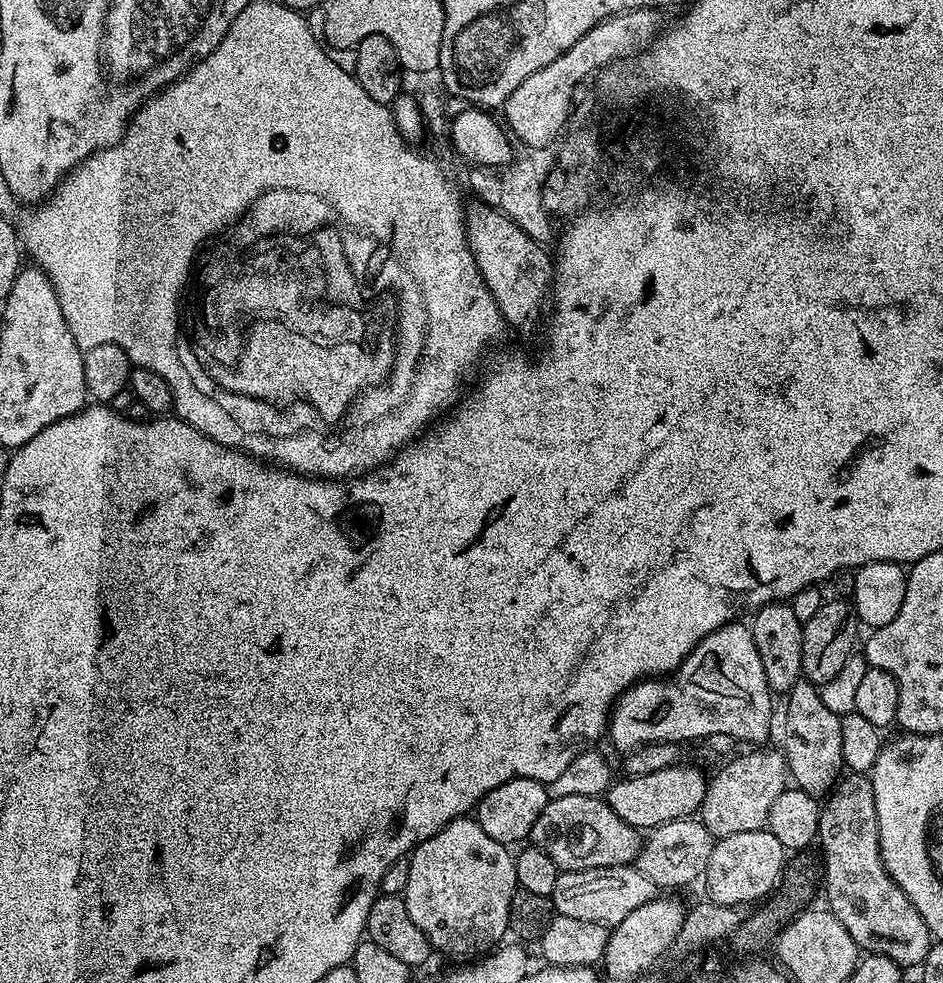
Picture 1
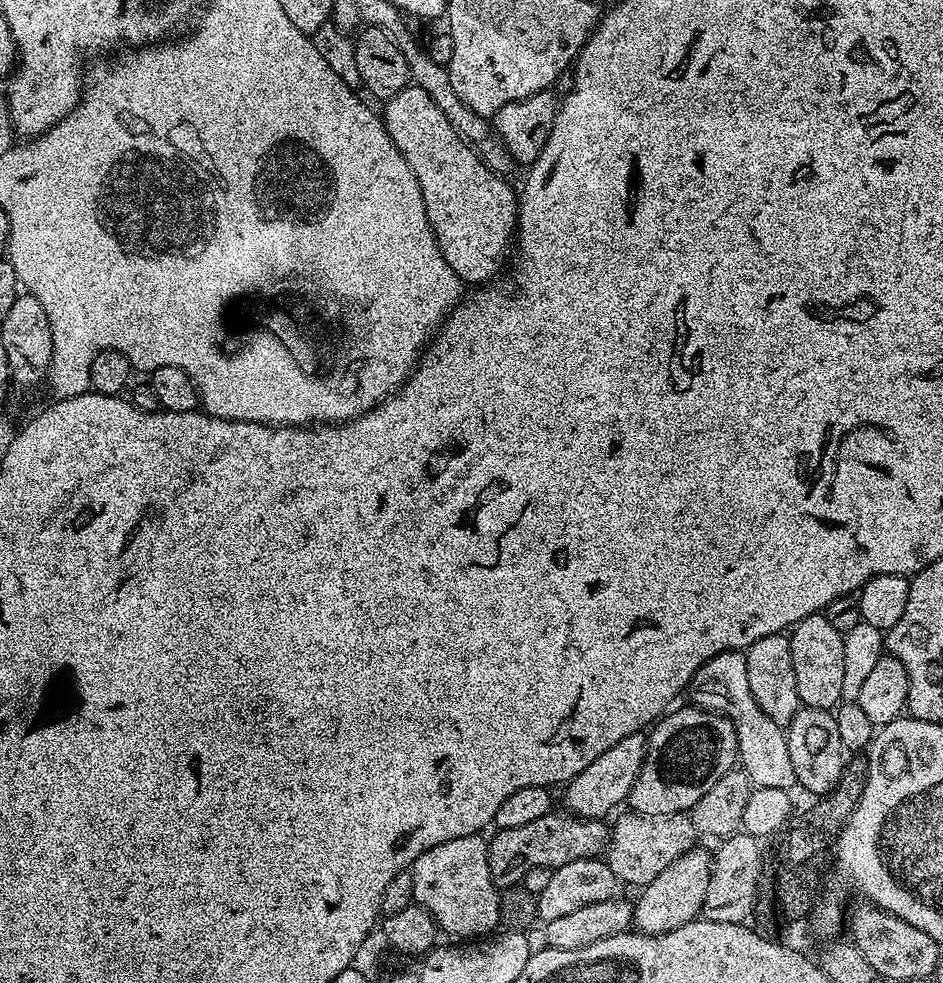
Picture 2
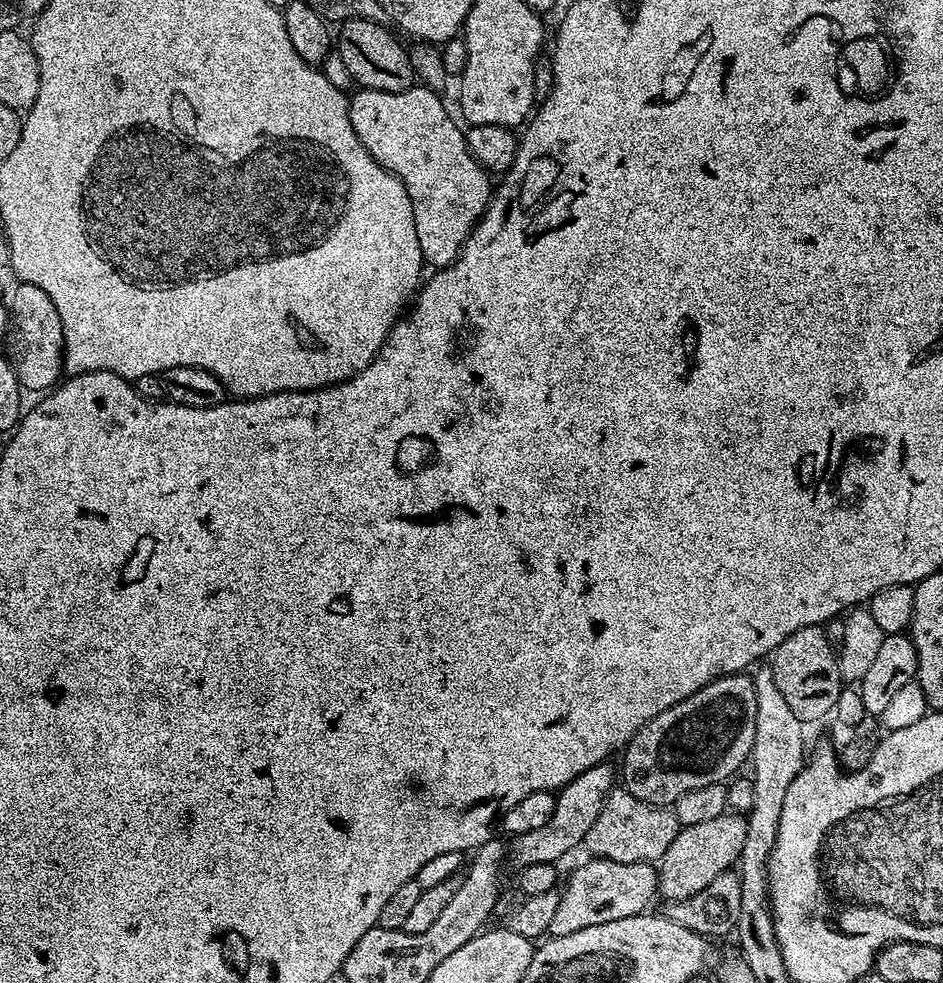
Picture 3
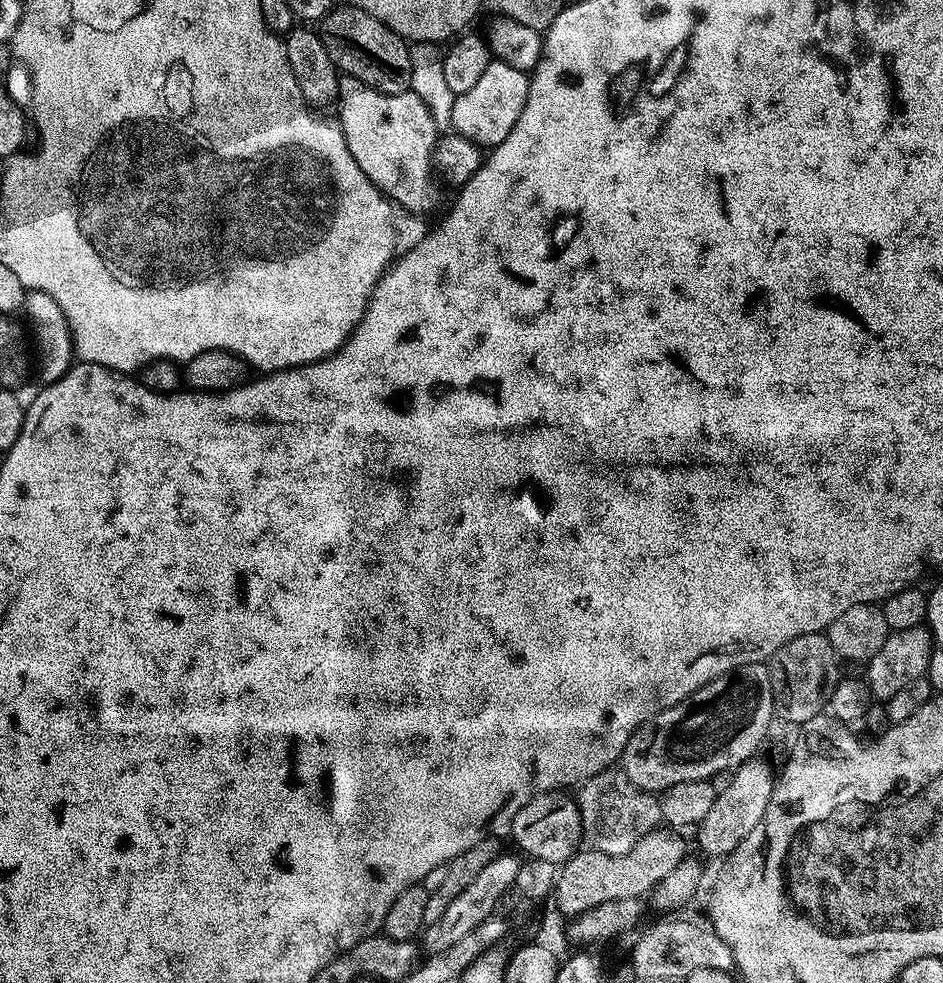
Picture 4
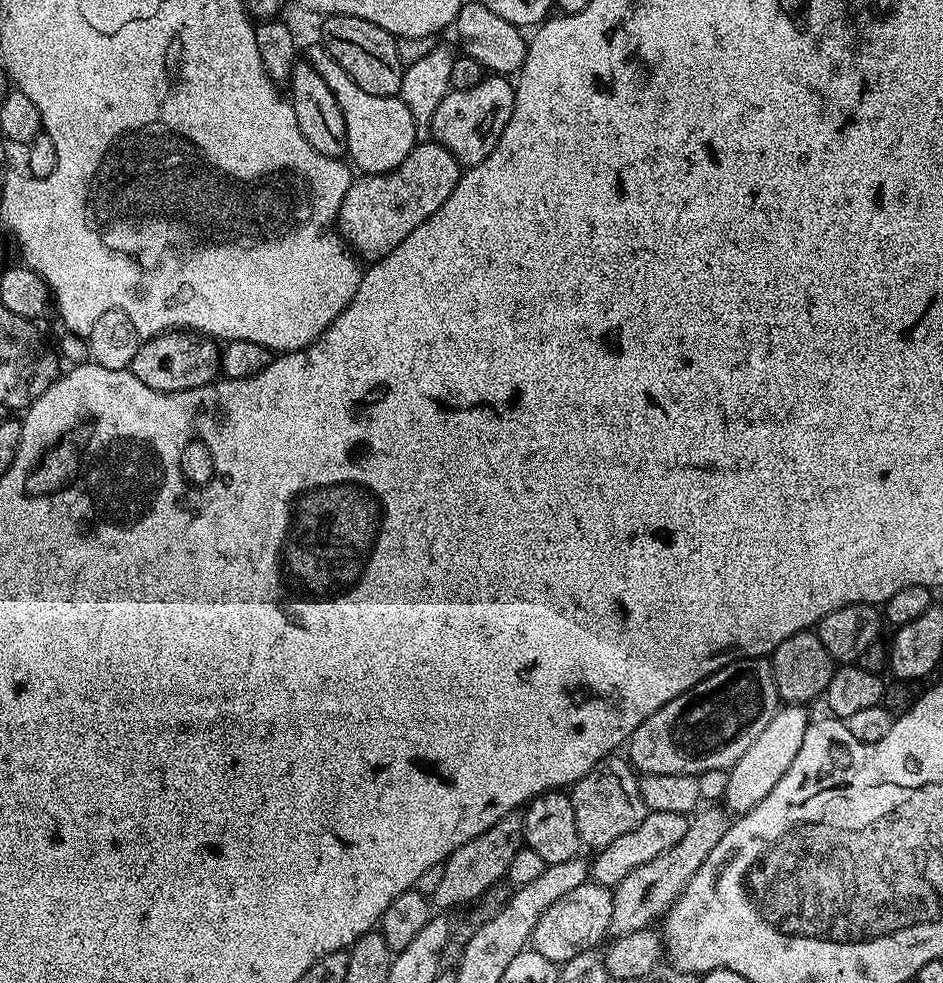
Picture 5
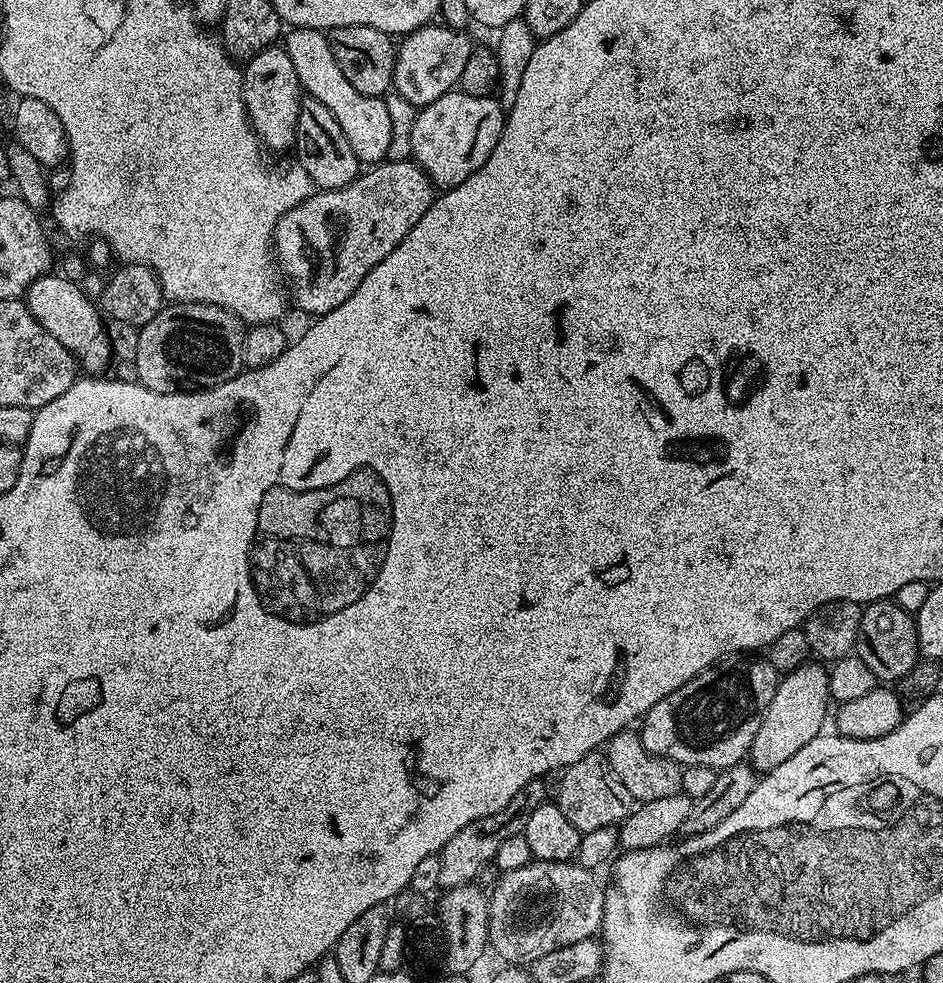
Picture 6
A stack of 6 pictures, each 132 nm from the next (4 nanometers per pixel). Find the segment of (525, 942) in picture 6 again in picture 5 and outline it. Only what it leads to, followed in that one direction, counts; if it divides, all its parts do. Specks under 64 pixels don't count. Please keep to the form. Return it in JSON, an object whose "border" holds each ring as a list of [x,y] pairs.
{"border":[[[589,882],[562,894],[554,906],[541,912],[530,939],[531,951],[542,954],[551,964],[567,965],[578,954],[589,951],[600,939],[608,936],[612,893],[603,884]]]}

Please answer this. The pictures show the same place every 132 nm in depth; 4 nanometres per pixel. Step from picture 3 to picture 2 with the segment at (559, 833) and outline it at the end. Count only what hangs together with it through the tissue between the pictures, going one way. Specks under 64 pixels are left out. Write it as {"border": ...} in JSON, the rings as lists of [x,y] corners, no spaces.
{"border":[[[639,731],[622,738],[618,746],[610,746],[606,754],[598,754],[598,758],[594,758],[594,762],[590,762],[590,766],[586,766],[582,774],[568,781],[563,789],[563,807],[571,815],[580,816],[583,820],[598,820],[607,817],[607,812],[615,813],[627,801],[630,790],[642,770],[647,749],[648,737],[643,731]]]}

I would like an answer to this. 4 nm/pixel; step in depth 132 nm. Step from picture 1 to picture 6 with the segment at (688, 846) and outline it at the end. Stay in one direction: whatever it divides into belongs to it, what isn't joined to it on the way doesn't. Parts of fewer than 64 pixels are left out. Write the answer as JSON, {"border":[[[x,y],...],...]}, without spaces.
{"border":[[[599,751],[591,752],[586,758],[563,769],[560,778],[560,789],[554,796],[555,803],[560,805],[562,814],[566,814],[570,826],[574,826],[581,834],[618,826],[634,807],[630,790],[626,790],[618,774],[614,774],[607,755]]]}

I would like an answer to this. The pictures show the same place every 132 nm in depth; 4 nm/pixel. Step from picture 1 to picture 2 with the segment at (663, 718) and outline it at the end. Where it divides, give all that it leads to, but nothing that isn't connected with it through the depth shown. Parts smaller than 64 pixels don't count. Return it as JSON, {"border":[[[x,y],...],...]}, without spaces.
{"border":[[[743,651],[723,652],[714,658],[710,658],[694,674],[694,678],[688,683],[686,696],[697,708],[705,708],[708,712],[719,712],[734,726],[736,731],[736,750],[738,764],[746,775],[748,781],[758,788],[782,788],[791,789],[796,784],[793,763],[790,762],[790,753],[787,749],[785,729],[774,722],[772,718],[766,718],[762,714],[762,706],[754,702],[754,690],[750,690],[750,677],[746,674],[746,658]]]}

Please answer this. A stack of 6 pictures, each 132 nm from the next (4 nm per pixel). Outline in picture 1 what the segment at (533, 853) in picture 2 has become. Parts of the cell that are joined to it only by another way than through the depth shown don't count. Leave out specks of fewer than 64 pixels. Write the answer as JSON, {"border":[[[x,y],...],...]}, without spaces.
{"border":[[[566,794],[566,798],[549,799],[546,810],[542,810],[542,814],[538,814],[538,822],[534,822],[531,839],[542,842],[544,851],[554,858],[561,872],[581,872],[591,868],[631,865],[640,855],[642,832],[622,822],[622,818],[610,810],[607,799]]]}

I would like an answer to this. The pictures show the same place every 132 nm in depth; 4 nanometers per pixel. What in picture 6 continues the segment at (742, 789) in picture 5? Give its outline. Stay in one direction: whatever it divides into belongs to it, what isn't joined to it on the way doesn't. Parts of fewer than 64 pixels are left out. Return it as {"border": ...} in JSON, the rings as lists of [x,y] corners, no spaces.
{"border":[[[809,662],[798,666],[793,672],[779,677],[774,698],[770,698],[770,706],[766,706],[766,714],[762,718],[762,726],[758,726],[758,734],[754,734],[752,749],[747,759],[757,773],[773,772],[782,762],[794,758],[806,742],[825,731],[824,719],[828,716],[828,668],[820,662]]]}

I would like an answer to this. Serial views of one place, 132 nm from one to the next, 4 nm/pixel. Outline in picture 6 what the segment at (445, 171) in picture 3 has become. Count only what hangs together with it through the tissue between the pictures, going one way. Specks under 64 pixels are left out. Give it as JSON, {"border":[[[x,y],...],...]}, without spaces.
{"border":[[[292,28],[283,37],[282,47],[290,54],[290,62],[294,62],[294,74],[298,74],[301,89],[307,95],[318,98],[334,118],[338,118],[338,126],[342,126],[342,134],[346,134],[346,142],[354,150],[354,154],[365,165],[375,166],[385,159],[390,150],[391,122],[384,98],[358,94],[350,82],[346,82],[346,74],[338,70],[338,62],[334,62],[334,54],[330,54],[330,42],[327,35],[319,28]]]}

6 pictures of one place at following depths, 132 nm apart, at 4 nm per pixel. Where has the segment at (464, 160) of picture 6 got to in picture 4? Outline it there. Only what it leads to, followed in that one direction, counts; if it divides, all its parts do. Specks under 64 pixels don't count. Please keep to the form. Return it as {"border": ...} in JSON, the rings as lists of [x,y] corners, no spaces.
{"border":[[[492,58],[482,78],[469,91],[456,97],[453,108],[452,127],[455,135],[470,138],[485,150],[491,150],[514,130],[514,122],[522,114],[528,97],[529,73],[519,72],[512,65],[497,58]]]}

